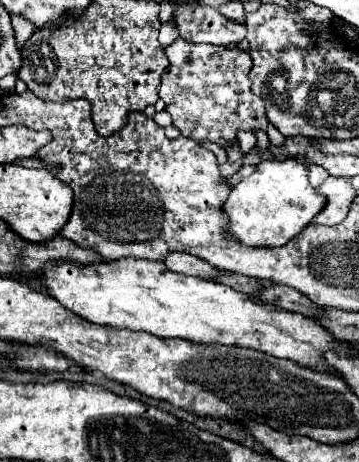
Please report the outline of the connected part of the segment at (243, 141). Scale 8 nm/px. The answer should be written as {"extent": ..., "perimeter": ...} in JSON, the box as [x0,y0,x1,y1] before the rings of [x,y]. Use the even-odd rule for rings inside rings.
{"extent":[237,131,257,154],"perimeter":[[[240,131],[237,134],[237,139],[243,154],[249,153],[257,141],[255,134],[251,131]]]}

